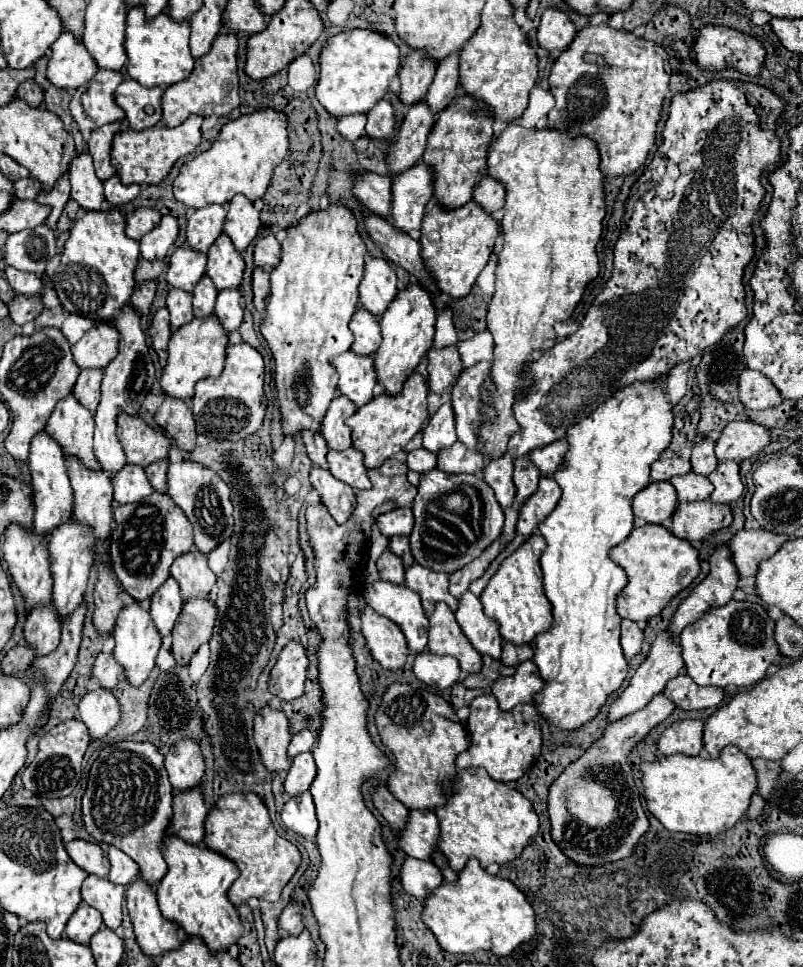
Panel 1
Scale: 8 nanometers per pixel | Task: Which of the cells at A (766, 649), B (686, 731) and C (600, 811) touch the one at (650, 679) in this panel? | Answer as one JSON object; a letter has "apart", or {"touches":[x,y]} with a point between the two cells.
{"A":{"touches":[681,650]},"B":"apart","C":{"touches":[637,709]}}

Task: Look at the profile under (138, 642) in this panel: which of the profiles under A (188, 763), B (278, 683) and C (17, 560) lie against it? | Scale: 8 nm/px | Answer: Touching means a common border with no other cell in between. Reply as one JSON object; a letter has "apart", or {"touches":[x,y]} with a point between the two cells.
{"A":"apart","B":"apart","C":"apart"}

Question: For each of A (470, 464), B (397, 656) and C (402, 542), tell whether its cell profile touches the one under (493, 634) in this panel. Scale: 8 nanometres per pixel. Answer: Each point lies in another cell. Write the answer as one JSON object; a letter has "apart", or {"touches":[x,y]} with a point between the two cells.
{"A":"apart","B":"apart","C":"apart"}

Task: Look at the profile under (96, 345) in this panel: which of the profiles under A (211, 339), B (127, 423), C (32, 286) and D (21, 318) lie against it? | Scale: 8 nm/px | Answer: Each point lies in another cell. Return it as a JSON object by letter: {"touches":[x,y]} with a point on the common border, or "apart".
{"A":"apart","B":"apart","C":"apart","D":"apart"}

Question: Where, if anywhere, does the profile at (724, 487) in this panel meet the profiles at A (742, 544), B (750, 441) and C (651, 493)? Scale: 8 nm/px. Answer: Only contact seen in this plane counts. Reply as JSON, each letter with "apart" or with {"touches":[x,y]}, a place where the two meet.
{"A":"apart","B":{"touches":[729,460]},"C":"apart"}

